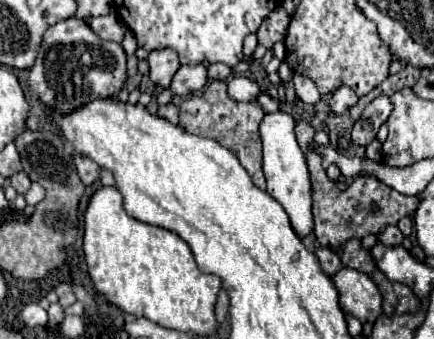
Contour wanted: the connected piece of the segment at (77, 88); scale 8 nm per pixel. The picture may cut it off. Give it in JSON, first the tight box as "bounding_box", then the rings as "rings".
{"bounding_box":[28,17,128,113],"rings":[[[70,17],[48,29],[38,59],[28,75],[30,93],[48,111],[72,113],[96,99],[112,99],[124,89],[128,79],[126,53],[120,43],[100,39],[86,19]]]}

